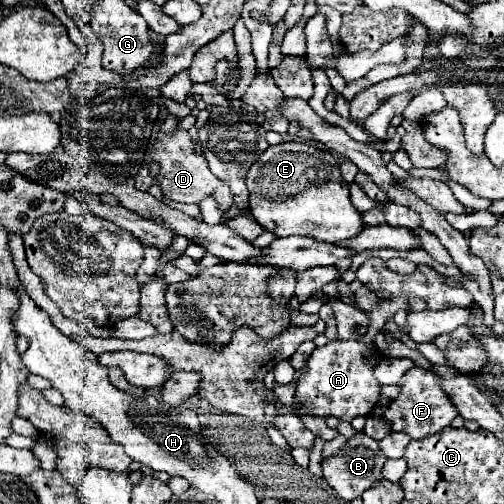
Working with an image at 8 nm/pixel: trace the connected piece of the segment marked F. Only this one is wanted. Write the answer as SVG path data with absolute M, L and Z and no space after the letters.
M412 367L404 373L404 377L396 383L400 387L400 393L396 399L390 401L386 407L382 419L390 425L392 431L400 431L410 435L410 439L424 439L428 435L434 435L450 425L454 417L458 417L458 411L450 407L448 395L442 395L442 387L438 387L440 375L434 375L422 367Z

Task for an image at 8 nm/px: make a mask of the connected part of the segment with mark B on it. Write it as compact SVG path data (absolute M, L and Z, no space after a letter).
M360 433L360 435L354 435L352 439L348 439L348 445L340 455L336 455L328 461L322 461L322 471L324 471L326 483L338 493L338 497L344 501L352 501L382 479L384 461L386 461L386 457L378 449L378 441L368 437L366 433Z

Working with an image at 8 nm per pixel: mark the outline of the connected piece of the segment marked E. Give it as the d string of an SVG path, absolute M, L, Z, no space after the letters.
M278 143L270 145L250 167L246 175L246 185L250 193L250 213L258 223L272 231L278 237L290 235L310 235L314 239L322 239L326 243L338 243L342 239L350 239L362 231L362 215L350 203L350 191L340 179L338 165L330 165L322 157L322 149L312 143Z

